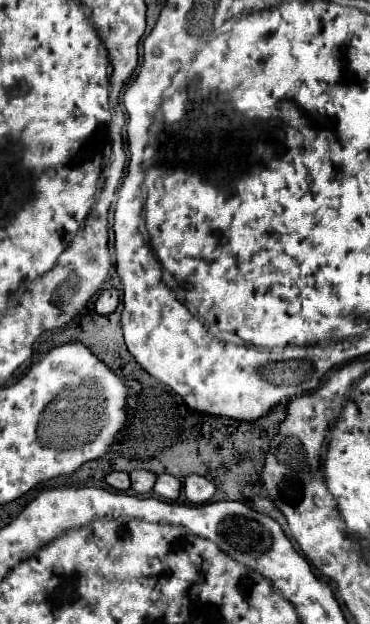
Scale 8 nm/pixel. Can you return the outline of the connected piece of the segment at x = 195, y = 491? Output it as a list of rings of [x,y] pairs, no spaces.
[[[187,475],[183,481],[183,489],[185,489],[187,499],[195,505],[207,503],[215,493],[215,485],[201,475]]]

